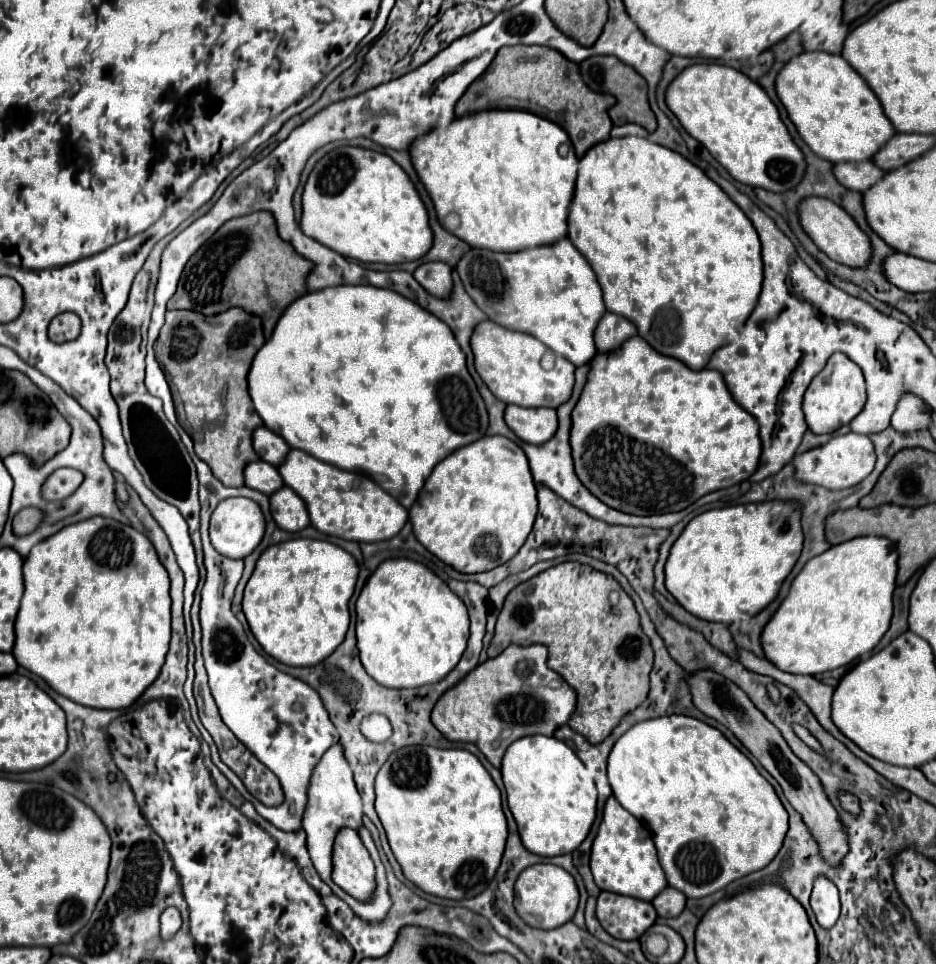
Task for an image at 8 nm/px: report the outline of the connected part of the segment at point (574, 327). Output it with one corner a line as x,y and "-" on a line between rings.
568,238
552,246
540,246
540,248
512,252
512,254
472,248
468,254
462,256
456,270
470,298
496,324
508,330
518,330
538,338
550,350
570,360
574,366
582,366
594,358
594,352
596,352
594,330
600,318
606,314
606,308
602,302
600,284
596,282
596,274
592,272
588,260
574,248
574,244

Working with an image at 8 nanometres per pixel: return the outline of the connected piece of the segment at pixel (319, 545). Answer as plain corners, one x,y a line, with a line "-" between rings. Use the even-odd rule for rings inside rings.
298,538
266,548
246,584
242,602
250,630
264,652
288,666
312,666
326,660
348,630
348,602
358,572
354,556
326,540

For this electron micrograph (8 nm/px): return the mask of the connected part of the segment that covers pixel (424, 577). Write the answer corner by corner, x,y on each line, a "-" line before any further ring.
394,558
382,562
356,602
356,638
366,672
388,688
440,682
460,662
468,642
468,612
458,596
424,564

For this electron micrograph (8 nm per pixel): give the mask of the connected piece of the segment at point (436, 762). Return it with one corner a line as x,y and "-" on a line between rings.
408,746
408,748
400,748
396,750
390,760
384,764
384,768
380,768
378,776
376,776
376,812
378,812
378,818
388,834
388,842
390,842
390,848
398,860
398,864
402,866
402,872
404,876
416,884
420,890
424,890
426,894
434,894
434,896
440,896
440,898
450,898
450,900
464,900
464,898
474,898
478,896
480,892
486,890
486,886
492,882
498,866
500,866
500,860
502,860
502,854
504,854
504,848
506,848
506,838
508,838
508,822
506,822
506,816
502,812
502,800
500,800
500,790
498,786
494,784
492,776
486,772
486,768
482,766
482,762
466,752
466,750
458,750
458,748
450,748
450,750
438,750
438,748
432,748
432,746

